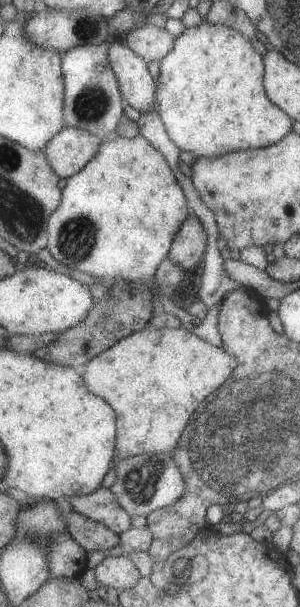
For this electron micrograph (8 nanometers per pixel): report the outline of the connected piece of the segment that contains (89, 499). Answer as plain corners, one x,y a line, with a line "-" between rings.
100,486
89,495
74,495
71,504
74,511
102,523
117,535
132,529
131,516
109,488

